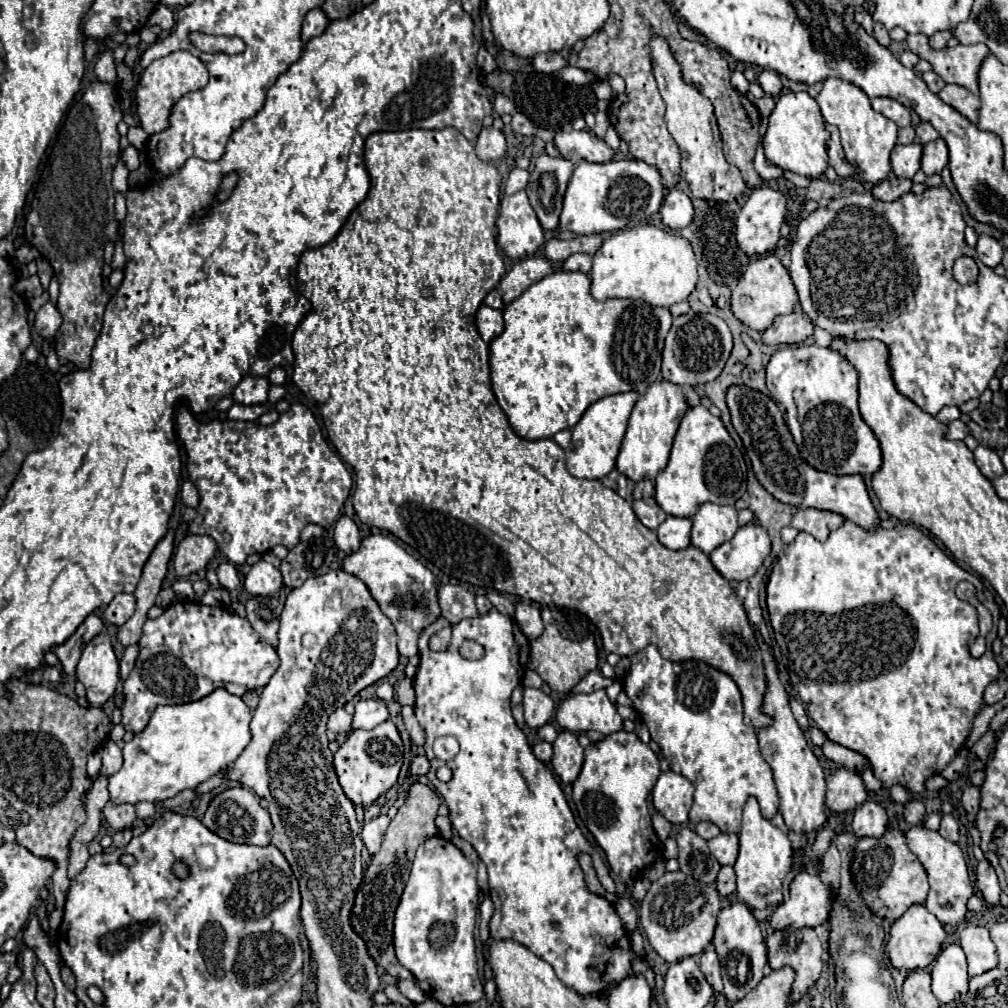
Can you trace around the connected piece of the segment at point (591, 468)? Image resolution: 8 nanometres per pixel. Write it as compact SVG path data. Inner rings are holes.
M636 391L608 395L608 397L602 397L600 401L592 403L586 409L584 417L572 429L572 443L566 449L566 467L574 477L602 479L614 469L618 449L620 449L622 437L626 433L626 423L628 423L630 411L634 409L638 397L640 397L640 393L636 393Z

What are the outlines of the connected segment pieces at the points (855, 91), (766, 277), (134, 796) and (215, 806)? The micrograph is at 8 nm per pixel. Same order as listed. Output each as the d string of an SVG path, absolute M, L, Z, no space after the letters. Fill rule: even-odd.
M826 79L822 85L822 91L816 95L816 103L820 105L820 111L826 119L826 123L836 125L840 129L840 143L844 147L846 159L854 165L858 171L858 177L864 181L876 185L888 177L892 171L890 167L890 151L896 145L896 123L886 119L884 115L876 113L870 105L868 95L858 89L856 85L842 81L842 79Z
M766 255L756 259L748 265L748 269L740 275L738 285L732 289L732 313L734 317L756 331L766 331L776 315L786 315L794 311L794 305L798 301L798 293L792 285L792 279L788 271L782 267L782 263L774 255Z
M218 687L200 701L160 705L144 731L124 745L124 765L110 777L108 791L114 803L162 801L184 789L194 789L218 771L232 765L250 743L252 711L242 701Z
M232 787L232 789L226 789L222 793L218 793L206 813L204 813L204 819L202 823L212 831L216 833L218 837L230 841L230 843L248 843L248 845L268 845L270 843L270 835L272 835L272 821L270 821L270 815L268 811L260 805L260 799L254 791L250 791L248 787Z

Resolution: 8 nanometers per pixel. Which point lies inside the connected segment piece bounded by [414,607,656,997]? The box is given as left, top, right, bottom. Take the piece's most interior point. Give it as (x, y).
(502, 800)

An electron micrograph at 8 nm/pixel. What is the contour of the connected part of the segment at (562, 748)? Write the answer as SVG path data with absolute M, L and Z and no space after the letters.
M562 731L556 741L552 743L554 755L552 755L552 767L556 775L562 779L562 783L574 783L582 769L584 761L584 749L578 745L576 737L568 731Z

